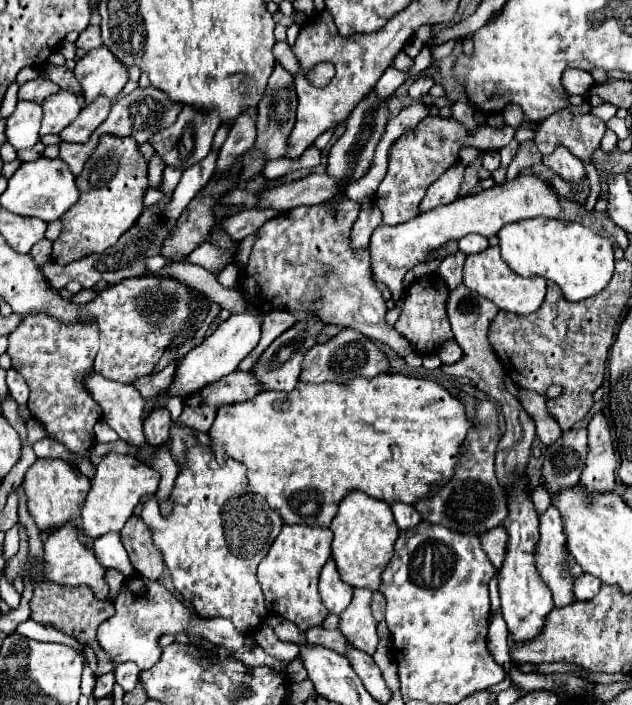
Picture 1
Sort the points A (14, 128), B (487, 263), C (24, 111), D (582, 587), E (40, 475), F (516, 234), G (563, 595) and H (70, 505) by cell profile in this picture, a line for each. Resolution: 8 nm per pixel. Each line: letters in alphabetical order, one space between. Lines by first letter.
A C
B
D
E H
F
G

